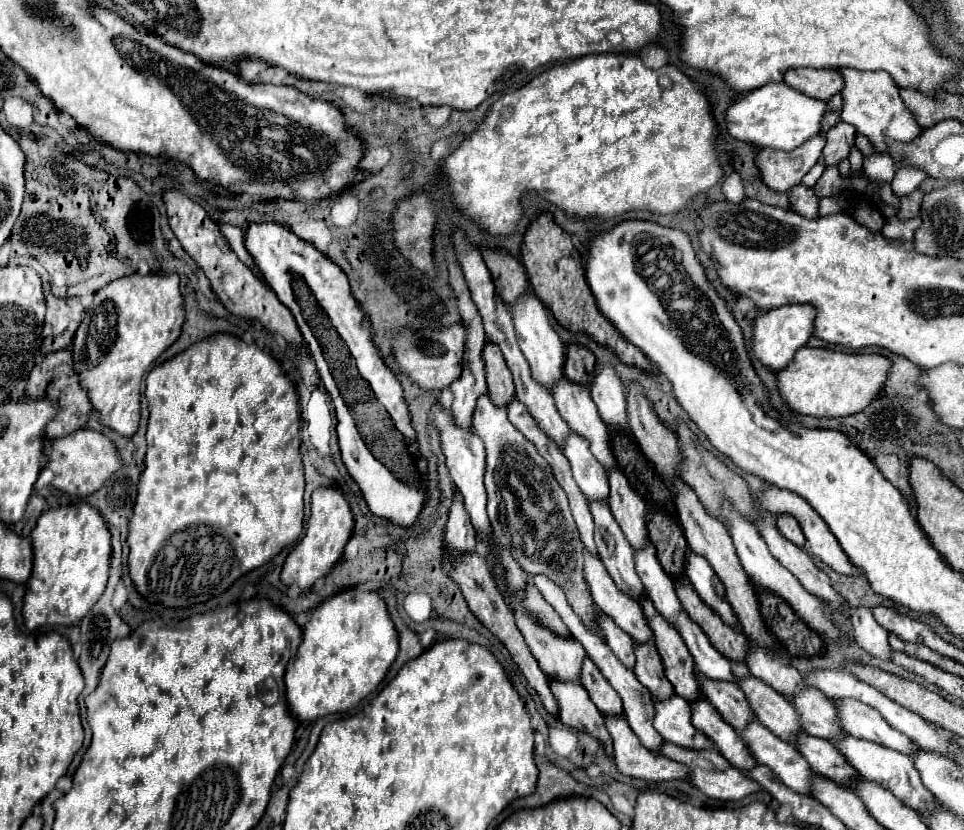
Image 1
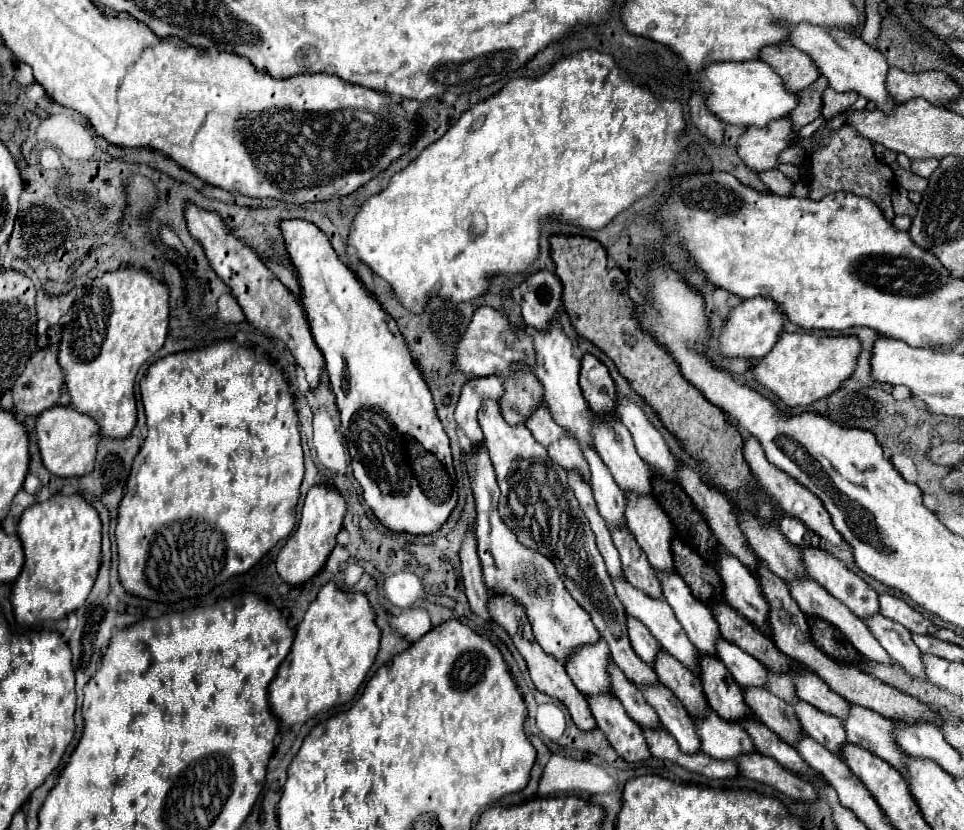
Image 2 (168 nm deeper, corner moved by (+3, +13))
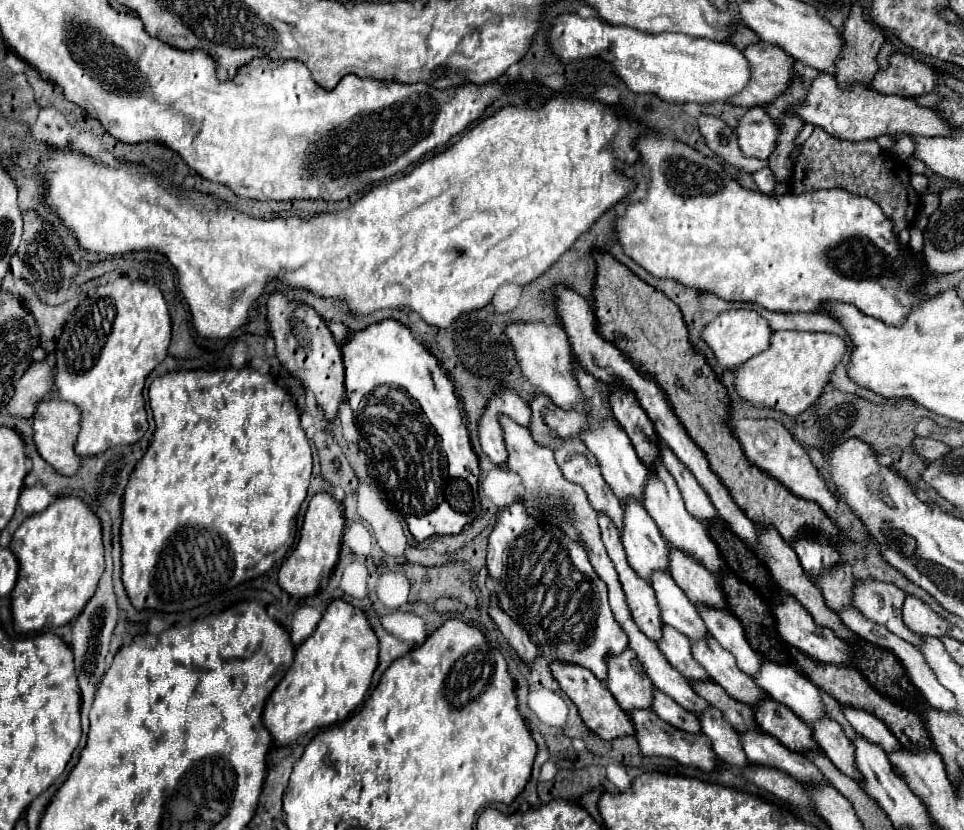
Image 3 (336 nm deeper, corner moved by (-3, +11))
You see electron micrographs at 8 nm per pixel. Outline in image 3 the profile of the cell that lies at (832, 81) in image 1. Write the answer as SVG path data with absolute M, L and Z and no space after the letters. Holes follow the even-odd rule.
M756 42L756 44L746 46L744 56L750 62L752 78L750 78L750 84L742 90L742 94L736 94L734 98L730 98L730 102L734 106L744 106L744 108L766 106L788 90L788 86L794 80L796 68L794 68L794 58L790 58L790 54L786 54L780 46L774 46L774 44L768 44L768 42Z

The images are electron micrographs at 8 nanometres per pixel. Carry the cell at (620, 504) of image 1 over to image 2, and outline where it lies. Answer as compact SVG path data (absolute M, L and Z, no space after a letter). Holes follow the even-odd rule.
M626 494L626 520L634 540L646 552L650 566L658 572L676 572L672 556L676 530L664 510L652 498Z

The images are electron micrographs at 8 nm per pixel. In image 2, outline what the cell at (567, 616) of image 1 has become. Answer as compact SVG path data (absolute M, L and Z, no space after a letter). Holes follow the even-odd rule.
M666 686L640 688L640 690L644 692L648 704L656 708L662 726L678 740L682 752L688 752L688 754L702 752L700 736L696 734L696 724L692 722L692 716L684 708L684 704L672 694L672 690L668 690Z

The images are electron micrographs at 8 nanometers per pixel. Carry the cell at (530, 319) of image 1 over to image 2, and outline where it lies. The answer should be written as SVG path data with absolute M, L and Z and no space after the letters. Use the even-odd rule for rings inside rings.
M552 328L552 332L534 332L534 344L536 344L536 368L534 374L542 382L546 394L548 410L552 412L552 418L556 424L560 424L572 438L578 440L578 444L594 450L594 438L592 438L592 422L588 412L588 402L582 396L580 388L580 360L572 354L572 342L562 332L562 328Z

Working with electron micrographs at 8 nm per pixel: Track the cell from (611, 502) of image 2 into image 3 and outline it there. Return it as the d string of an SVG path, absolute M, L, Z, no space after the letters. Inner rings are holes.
M634 498L622 500L622 508L624 508L624 526L620 536L622 546L636 574L648 580L648 576L654 570L666 570L668 544L638 500Z

